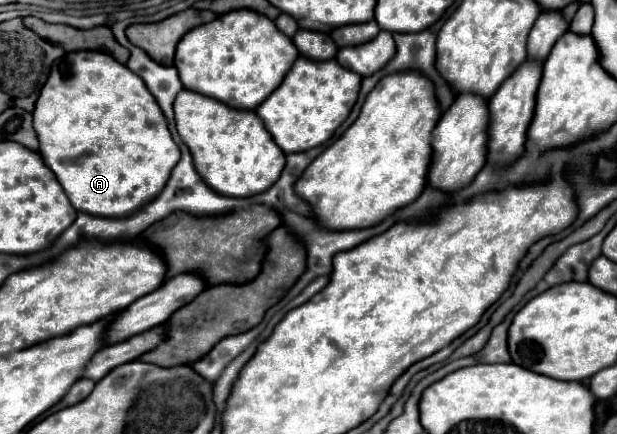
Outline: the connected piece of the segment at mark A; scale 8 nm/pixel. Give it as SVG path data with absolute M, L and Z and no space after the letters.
M73 51L63 55L61 59L57 59L53 63L53 69L47 77L47 83L41 89L41 95L35 103L35 111L33 111L33 129L39 137L39 153L43 155L45 163L49 165L49 169L57 175L57 181L63 185L71 205L81 211L81 213L89 213L89 215L97 215L97 217L109 217L109 219L121 219L121 217L129 217L133 213L137 213L141 207L145 207L147 203L151 203L165 187L165 183L169 181L169 175L173 171L173 167L177 165L177 161L181 159L179 147L177 143L171 139L171 133L167 129L167 121L163 111L159 109L157 101L153 99L153 95L149 93L149 89L145 87L145 83L141 83L141 79L137 75L133 75L133 71L129 71L125 65L117 63L111 55L107 53L99 53L99 51Z

